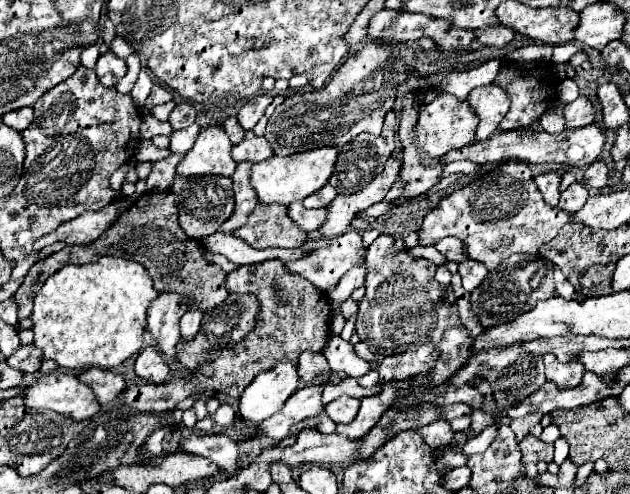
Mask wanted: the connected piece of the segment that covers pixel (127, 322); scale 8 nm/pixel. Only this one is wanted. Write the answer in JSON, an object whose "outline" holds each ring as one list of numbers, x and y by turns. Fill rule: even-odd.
{"outline":[[103,256,93,264,65,266,49,276,35,296,31,314,35,346,61,368,77,372,91,366,115,368,139,354,147,324,145,314,157,296,149,272,133,260]]}

